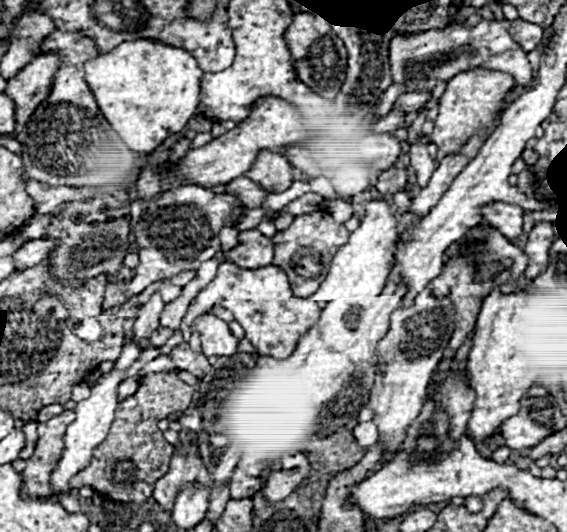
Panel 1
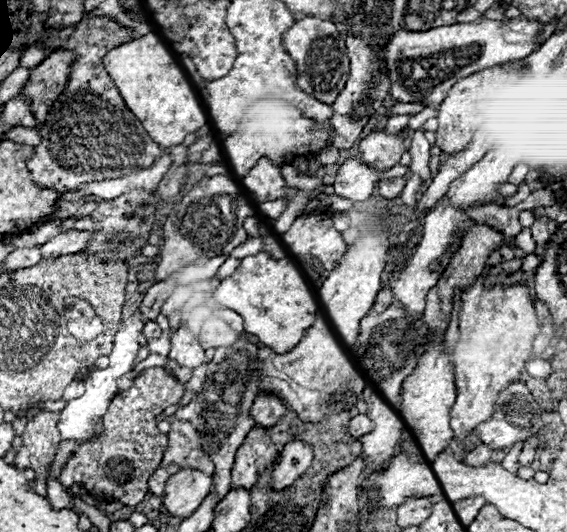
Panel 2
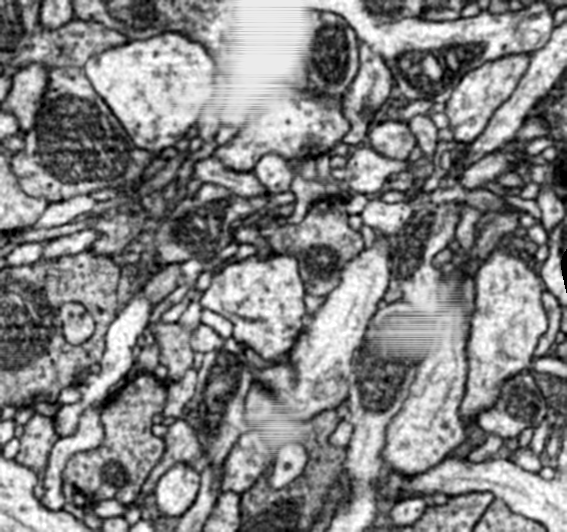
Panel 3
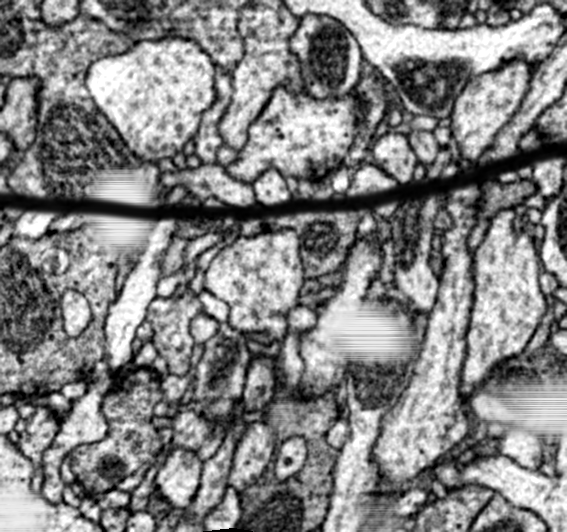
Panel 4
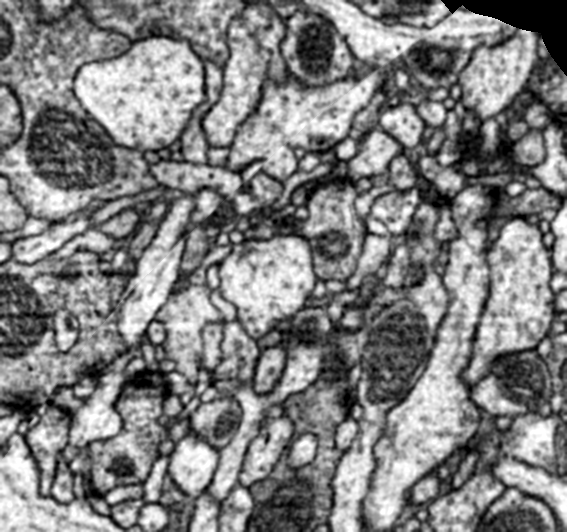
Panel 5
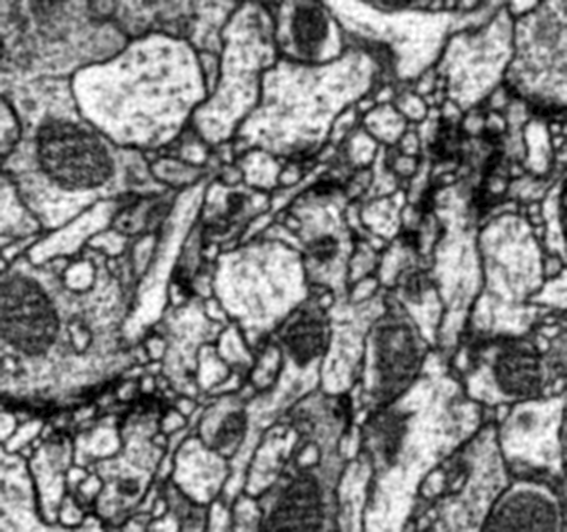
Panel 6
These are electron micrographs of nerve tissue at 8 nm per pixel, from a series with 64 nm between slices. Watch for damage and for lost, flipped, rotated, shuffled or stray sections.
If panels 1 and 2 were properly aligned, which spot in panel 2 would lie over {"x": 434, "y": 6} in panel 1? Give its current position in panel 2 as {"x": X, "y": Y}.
{"x": 439, "y": 10}

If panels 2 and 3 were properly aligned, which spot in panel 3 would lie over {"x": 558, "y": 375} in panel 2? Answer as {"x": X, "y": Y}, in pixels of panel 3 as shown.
{"x": 564, "y": 371}

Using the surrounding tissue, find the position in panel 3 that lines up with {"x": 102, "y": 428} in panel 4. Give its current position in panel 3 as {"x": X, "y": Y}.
{"x": 103, "y": 435}

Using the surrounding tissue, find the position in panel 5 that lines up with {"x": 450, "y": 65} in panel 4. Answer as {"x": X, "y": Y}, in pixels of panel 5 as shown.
{"x": 458, "y": 44}

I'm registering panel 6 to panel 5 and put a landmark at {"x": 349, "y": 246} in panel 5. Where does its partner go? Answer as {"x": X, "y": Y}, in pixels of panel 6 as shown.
{"x": 339, "y": 251}

